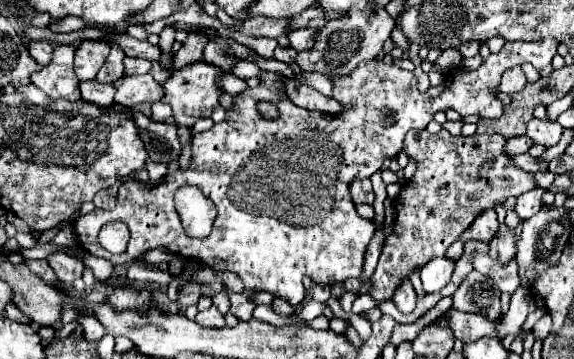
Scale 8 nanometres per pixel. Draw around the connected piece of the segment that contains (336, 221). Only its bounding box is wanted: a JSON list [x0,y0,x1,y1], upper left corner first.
[74,39,558,305]

